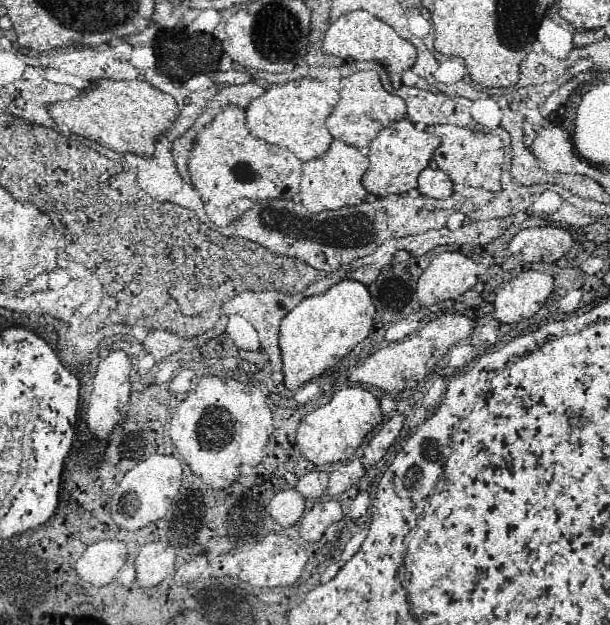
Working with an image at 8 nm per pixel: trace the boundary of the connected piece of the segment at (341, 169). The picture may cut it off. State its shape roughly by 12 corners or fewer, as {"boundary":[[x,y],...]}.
{"boundary":[[333,140],[301,160],[297,194],[313,214],[359,204],[367,156]]}

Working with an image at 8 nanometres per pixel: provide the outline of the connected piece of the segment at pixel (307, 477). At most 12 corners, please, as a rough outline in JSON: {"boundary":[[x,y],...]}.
{"boundary":[[313,470],[295,484],[299,494],[317,498],[327,490],[327,472]]}

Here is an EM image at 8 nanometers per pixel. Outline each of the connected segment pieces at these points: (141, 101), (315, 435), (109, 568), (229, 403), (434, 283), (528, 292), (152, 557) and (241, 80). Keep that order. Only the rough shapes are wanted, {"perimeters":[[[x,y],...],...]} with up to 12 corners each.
{"perimeters":[[[111,78],[49,108],[69,132],[149,156],[179,106]],[[361,386],[303,416],[297,446],[313,464],[349,460],[381,420]],[[101,540],[81,554],[75,570],[107,586],[125,562],[121,540]],[[205,376],[167,430],[211,488],[261,462],[273,412],[255,384]],[[461,252],[433,256],[417,280],[421,306],[453,300],[477,284]],[[523,270],[495,296],[499,322],[531,318],[553,290],[553,278]],[[149,542],[135,558],[137,584],[155,588],[175,562],[175,550]],[[215,72],[219,84],[247,84],[253,76],[239,72]]]}

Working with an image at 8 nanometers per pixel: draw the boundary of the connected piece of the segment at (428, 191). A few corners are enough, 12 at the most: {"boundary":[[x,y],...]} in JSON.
{"boundary":[[435,166],[419,174],[417,190],[423,196],[447,198],[453,184]]}

